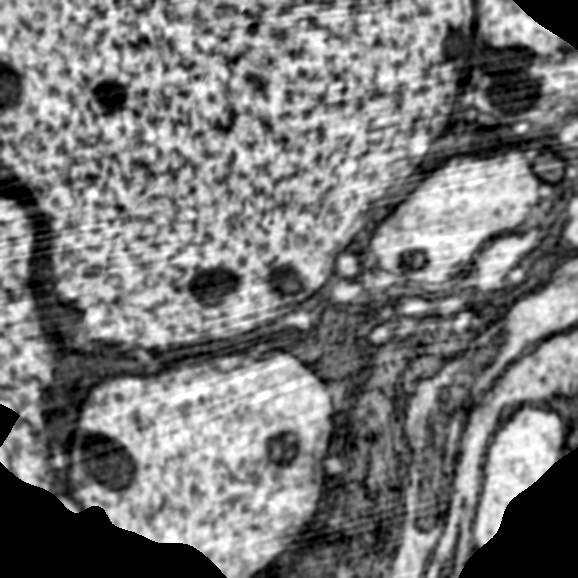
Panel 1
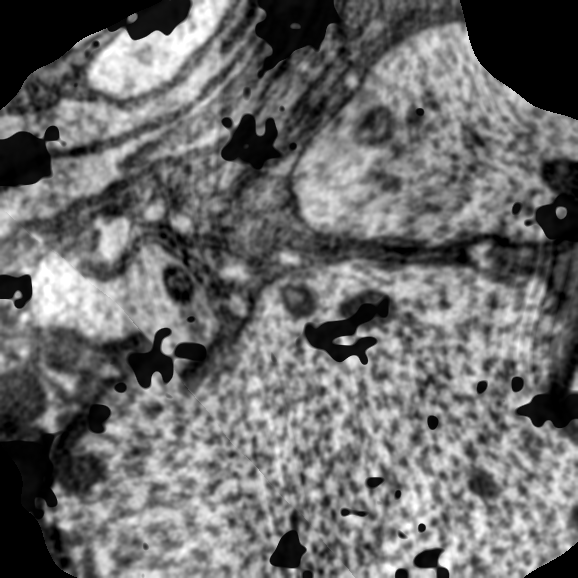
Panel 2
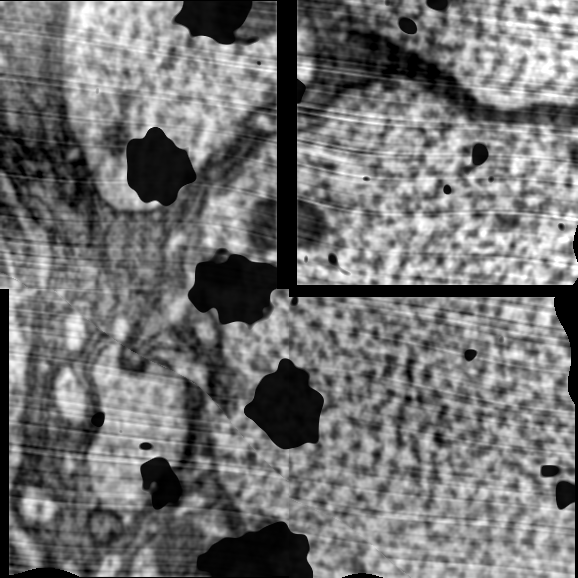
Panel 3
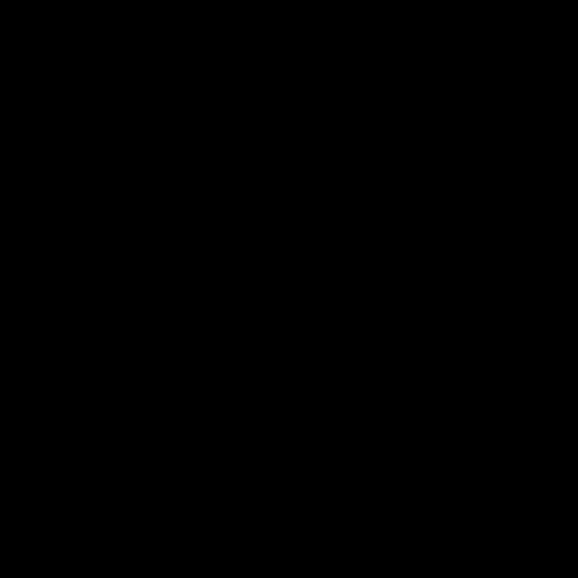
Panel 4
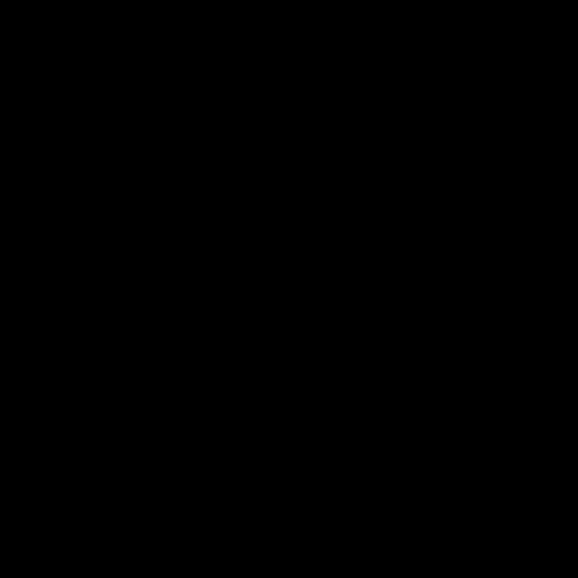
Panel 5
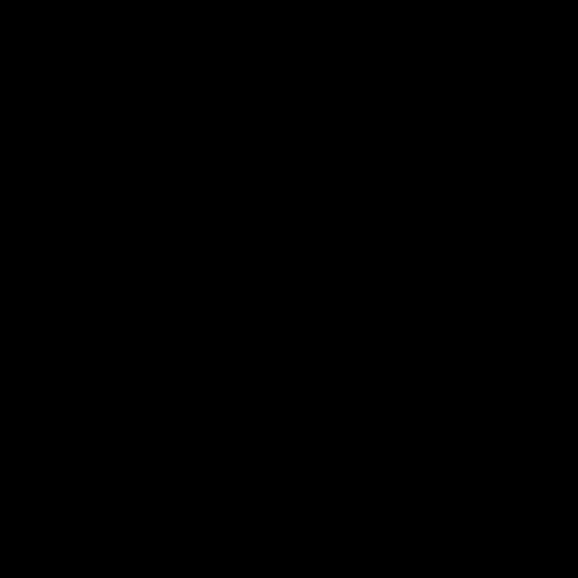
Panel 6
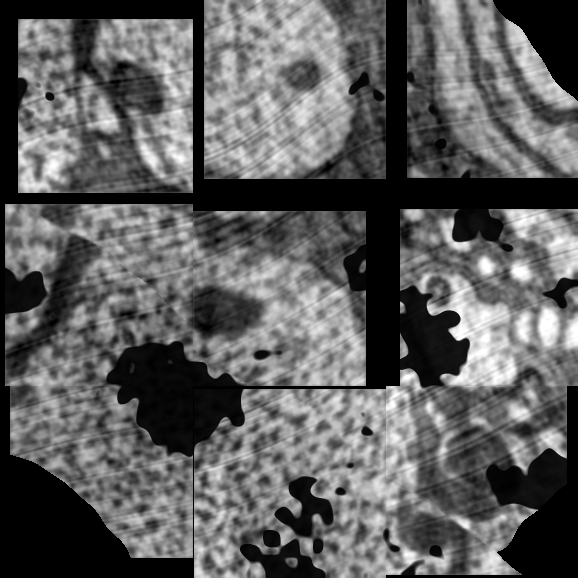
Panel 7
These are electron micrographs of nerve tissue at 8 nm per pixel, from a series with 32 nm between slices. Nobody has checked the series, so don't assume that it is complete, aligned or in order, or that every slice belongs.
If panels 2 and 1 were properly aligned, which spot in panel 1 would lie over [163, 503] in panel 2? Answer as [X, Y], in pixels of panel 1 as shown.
[407, 21]

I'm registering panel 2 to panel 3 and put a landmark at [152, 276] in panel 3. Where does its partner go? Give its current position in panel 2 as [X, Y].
[249, 250]

